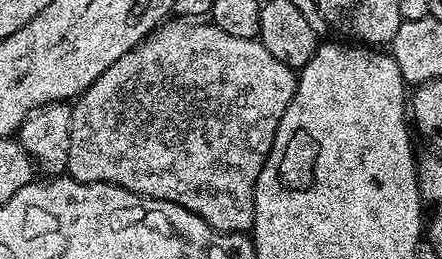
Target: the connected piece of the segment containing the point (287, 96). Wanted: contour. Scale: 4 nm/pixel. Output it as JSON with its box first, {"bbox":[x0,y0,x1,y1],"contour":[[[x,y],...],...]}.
{"bbox":[66,17,298,233],"contour":[[[170,17],[158,24],[158,27],[145,35],[116,65],[108,65],[100,77],[88,90],[78,96],[72,107],[72,125],[70,126],[70,144],[68,145],[68,165],[66,171],[69,178],[81,183],[115,183],[138,195],[147,195],[153,199],[172,201],[192,213],[196,213],[208,225],[217,231],[237,231],[250,233],[254,229],[254,186],[260,177],[260,169],[272,149],[272,141],[276,137],[276,129],[280,125],[280,117],[284,117],[284,109],[292,101],[296,93],[298,77],[295,68],[284,65],[284,61],[276,61],[268,49],[258,39],[231,37],[224,29],[214,26],[210,21],[191,21],[181,17]]]}

